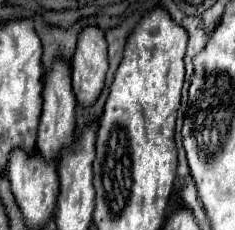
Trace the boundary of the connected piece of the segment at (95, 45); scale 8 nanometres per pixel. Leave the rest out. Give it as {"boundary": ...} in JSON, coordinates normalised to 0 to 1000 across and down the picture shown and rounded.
{"boundary":[[[379,113],[336,148],[302,322],[328,443],[353,461],[396,452],[430,409],[455,322],[455,183],[421,113]]]}

